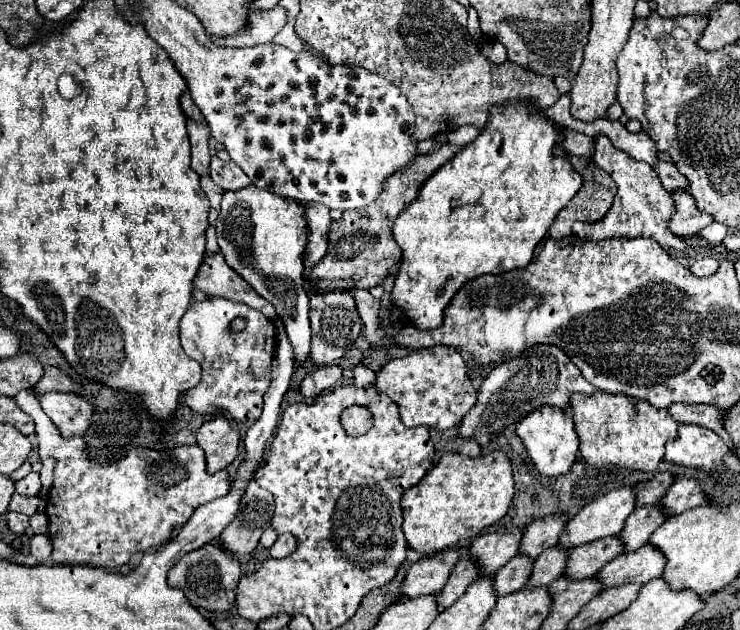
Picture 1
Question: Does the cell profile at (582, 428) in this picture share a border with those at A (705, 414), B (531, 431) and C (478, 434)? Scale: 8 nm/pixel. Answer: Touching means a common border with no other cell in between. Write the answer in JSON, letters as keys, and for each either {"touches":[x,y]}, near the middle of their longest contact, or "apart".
{"A":{"touches":[672,416]},"B":{"touches":[576,434]},"C":{"touches":[581,393]}}

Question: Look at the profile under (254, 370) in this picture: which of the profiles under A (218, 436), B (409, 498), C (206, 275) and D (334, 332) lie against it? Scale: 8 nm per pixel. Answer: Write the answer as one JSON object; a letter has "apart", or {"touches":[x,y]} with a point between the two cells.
{"A":{"touches":[225,413]},"B":"apart","C":{"touches":[236,302]},"D":"apart"}

